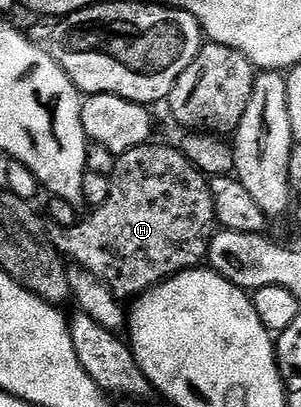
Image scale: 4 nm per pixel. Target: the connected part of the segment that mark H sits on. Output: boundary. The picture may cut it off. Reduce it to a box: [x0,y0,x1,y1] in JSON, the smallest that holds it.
[48,141,217,301]

